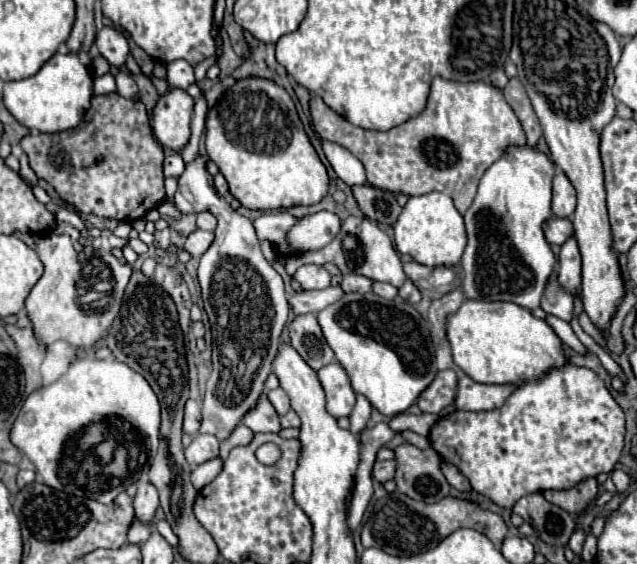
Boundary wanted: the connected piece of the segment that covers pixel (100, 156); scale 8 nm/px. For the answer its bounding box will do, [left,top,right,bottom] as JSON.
[20,94,166,222]

